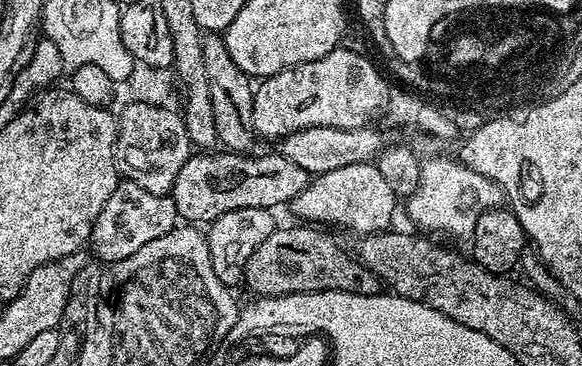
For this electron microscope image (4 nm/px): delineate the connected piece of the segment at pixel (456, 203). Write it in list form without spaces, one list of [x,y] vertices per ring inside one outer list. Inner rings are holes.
[[[434,157],[431,161],[421,162],[418,185],[405,205],[407,204],[407,215],[419,225],[419,230],[429,231],[431,234],[451,233],[454,237],[462,237],[465,233],[466,236],[473,234],[476,219],[480,219],[484,211],[499,208],[503,201],[504,194],[492,179],[472,171],[461,160],[449,161],[446,157]]]

